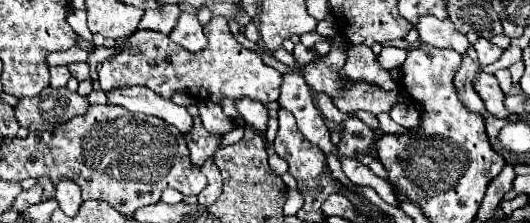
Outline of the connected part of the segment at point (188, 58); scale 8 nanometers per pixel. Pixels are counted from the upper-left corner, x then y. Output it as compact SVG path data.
M222 16L212 18L204 28L208 36L208 46L200 52L188 52L174 44L168 36L150 30L138 30L126 40L120 52L110 56L98 66L98 82L104 92L122 86L146 86L166 100L172 100L176 92L186 92L198 100L210 100L222 104L222 98L240 100L252 98L262 104L276 102L280 96L282 74L266 66L256 52L244 50L228 28L228 20Z

